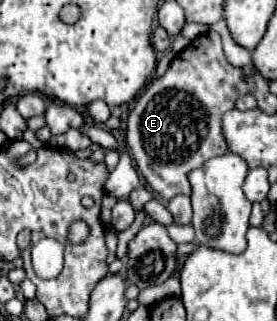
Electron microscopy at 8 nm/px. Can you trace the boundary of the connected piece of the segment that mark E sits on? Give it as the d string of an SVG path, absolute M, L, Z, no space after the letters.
M203 33L187 49L183 49L169 65L167 73L149 83L149 87L143 91L143 95L135 101L129 117L127 117L127 131L125 131L125 141L127 147L131 149L131 155L135 159L137 171L145 177L147 185L155 195L161 199L169 201L175 195L189 195L191 185L189 185L189 171L201 167L211 157L223 155L227 151L225 147L225 137L221 135L221 115L229 109L235 107L235 99L239 95L251 93L253 91L253 79L243 81L241 79L241 69L233 67L221 47L221 37L219 33Z

